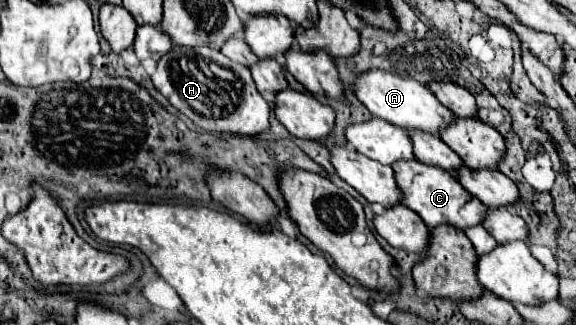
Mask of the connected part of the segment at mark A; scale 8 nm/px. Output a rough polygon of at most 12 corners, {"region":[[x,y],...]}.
{"region":[[382,69],[352,91],[374,117],[438,133],[454,115],[426,85]]}

